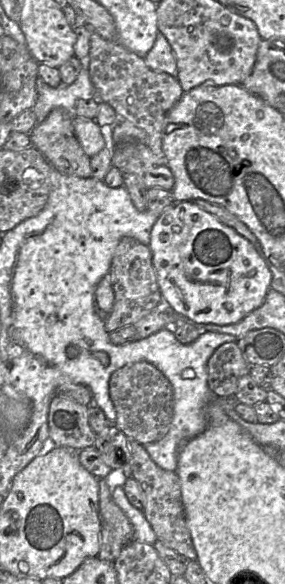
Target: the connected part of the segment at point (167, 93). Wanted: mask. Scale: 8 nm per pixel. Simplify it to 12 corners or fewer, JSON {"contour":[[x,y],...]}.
{"contour":[[92,31],[97,98],[164,156],[163,125],[179,80]]}

